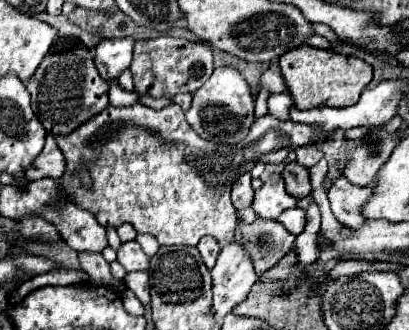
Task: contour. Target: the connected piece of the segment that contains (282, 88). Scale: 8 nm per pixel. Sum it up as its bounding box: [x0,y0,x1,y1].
[260,64,288,94]

